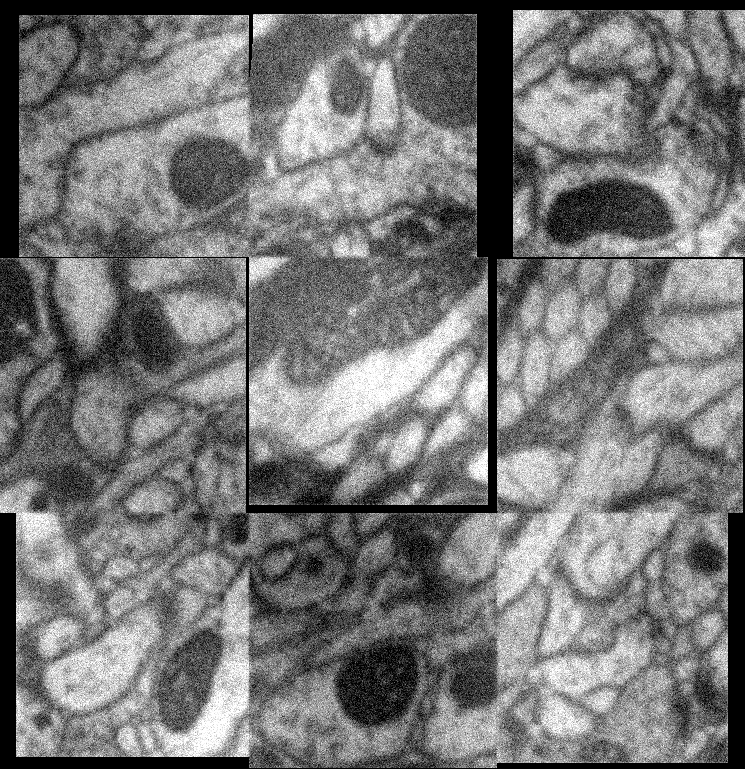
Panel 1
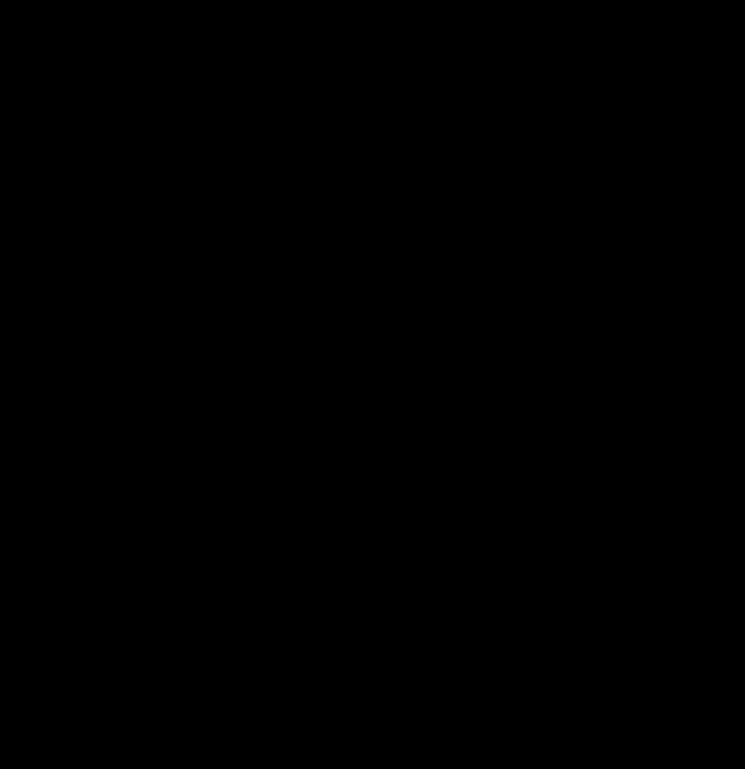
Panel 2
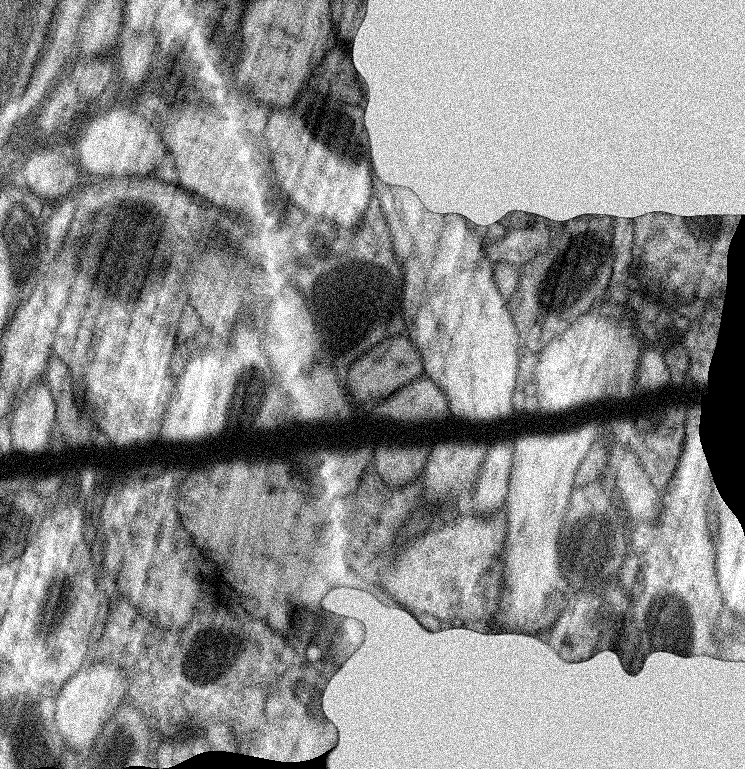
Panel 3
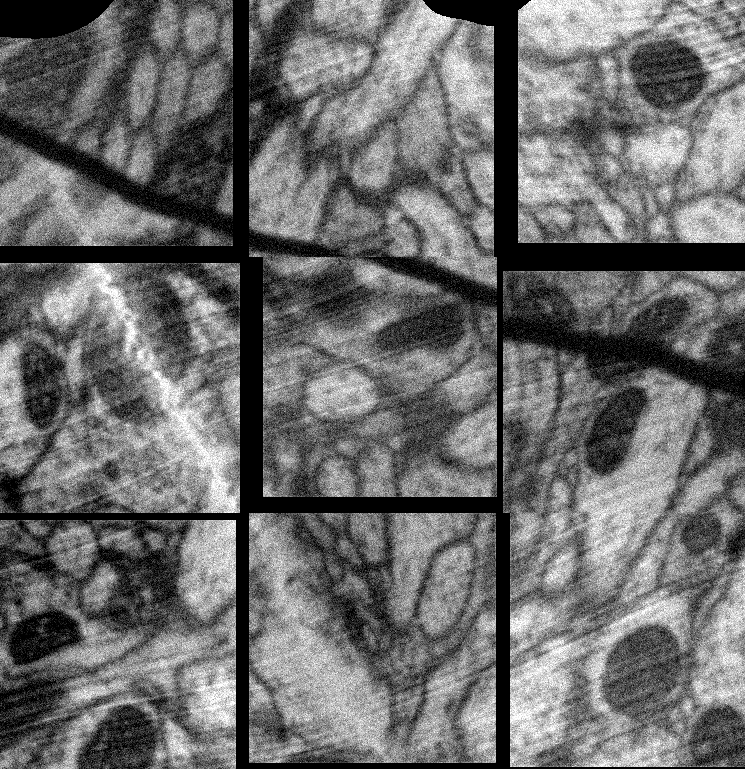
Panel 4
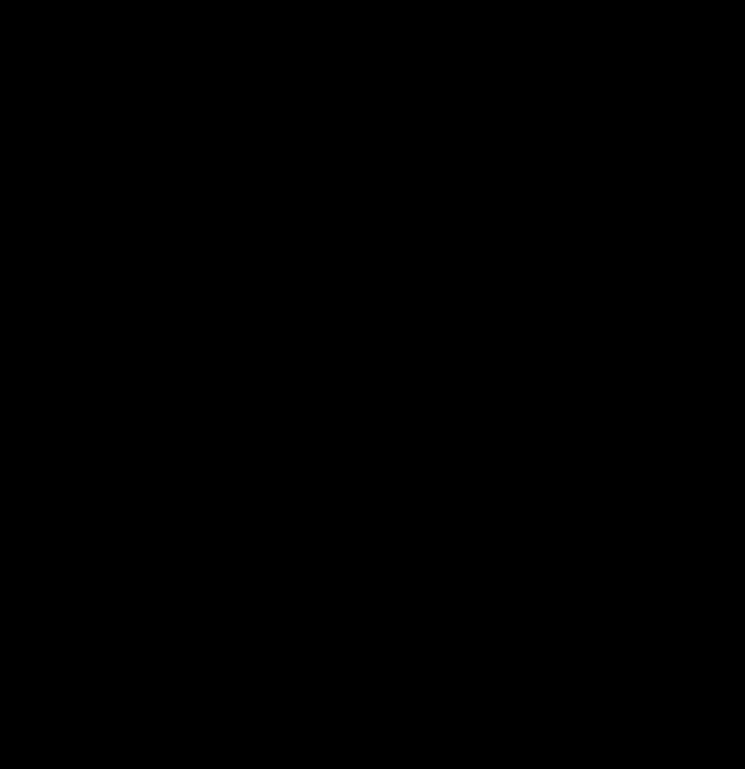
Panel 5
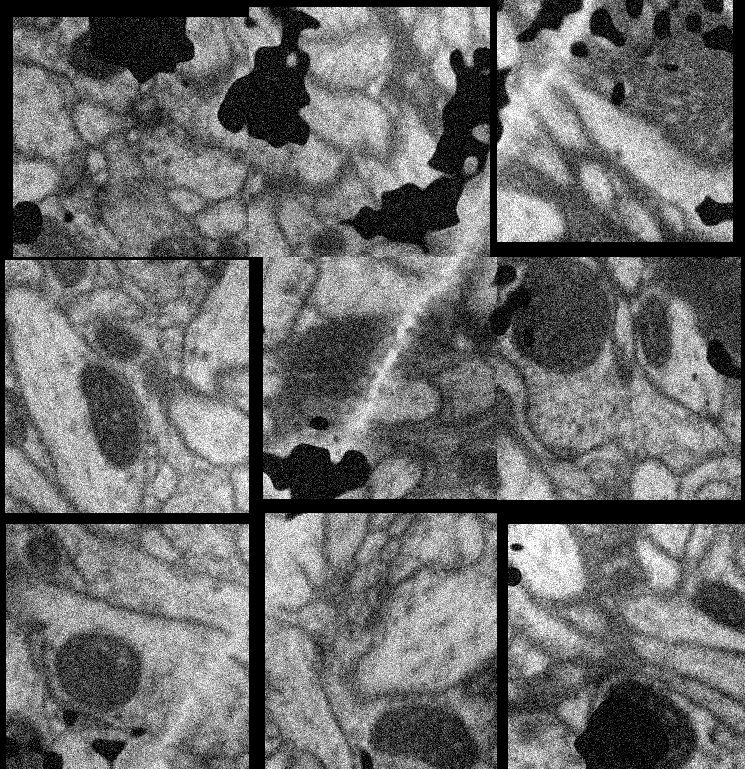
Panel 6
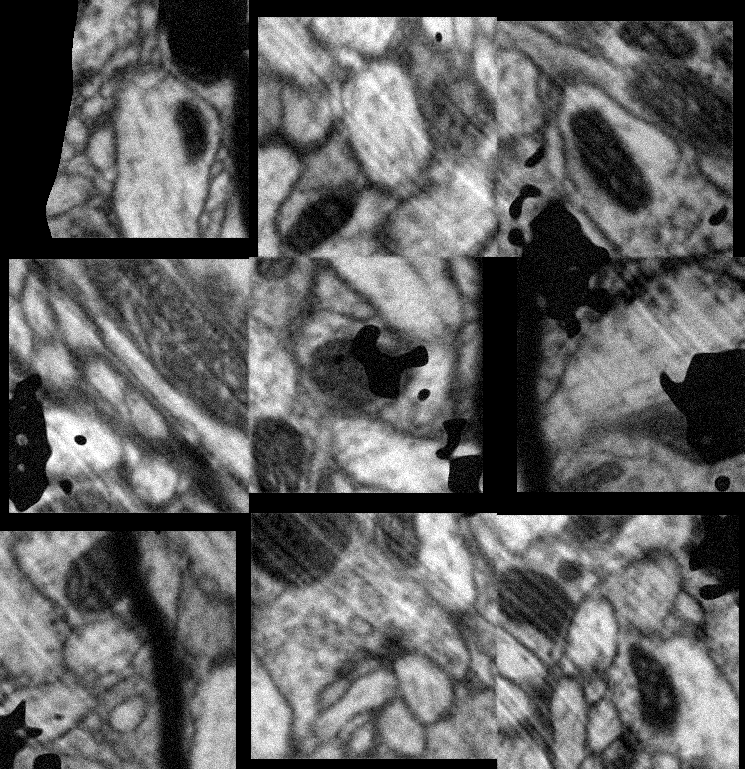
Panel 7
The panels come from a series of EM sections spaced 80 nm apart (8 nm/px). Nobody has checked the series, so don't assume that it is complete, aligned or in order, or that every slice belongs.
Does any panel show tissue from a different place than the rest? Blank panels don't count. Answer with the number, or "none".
none

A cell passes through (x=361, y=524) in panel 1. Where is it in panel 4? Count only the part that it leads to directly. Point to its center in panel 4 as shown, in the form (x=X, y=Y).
(x=72, y=550)

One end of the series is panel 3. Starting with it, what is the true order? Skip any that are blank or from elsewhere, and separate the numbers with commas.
3, 7, 4, 6, 1

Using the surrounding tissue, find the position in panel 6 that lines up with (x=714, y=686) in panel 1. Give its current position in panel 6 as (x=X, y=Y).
(x=74, y=175)

